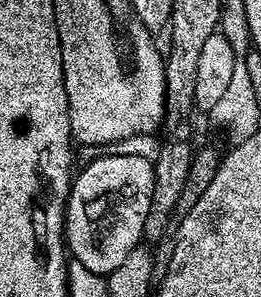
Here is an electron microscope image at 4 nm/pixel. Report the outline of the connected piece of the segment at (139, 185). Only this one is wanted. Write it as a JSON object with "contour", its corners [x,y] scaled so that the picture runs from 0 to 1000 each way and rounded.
{"contour":[[[429,515],[418,529],[368,529],[322,572],[295,579],[276,603],[276,633],[261,643],[261,684],[245,697],[245,808],[253,838],[287,875],[360,912],[410,926],[456,899],[483,859],[540,822],[552,798],[552,754],[575,724],[582,660],[590,657],[586,545],[521,515]]]}

